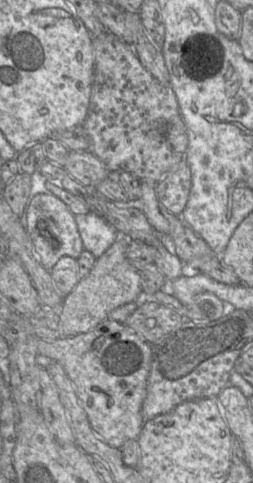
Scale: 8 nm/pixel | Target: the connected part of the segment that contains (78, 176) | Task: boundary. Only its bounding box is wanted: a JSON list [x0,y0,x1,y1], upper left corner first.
[64,151,110,189]

